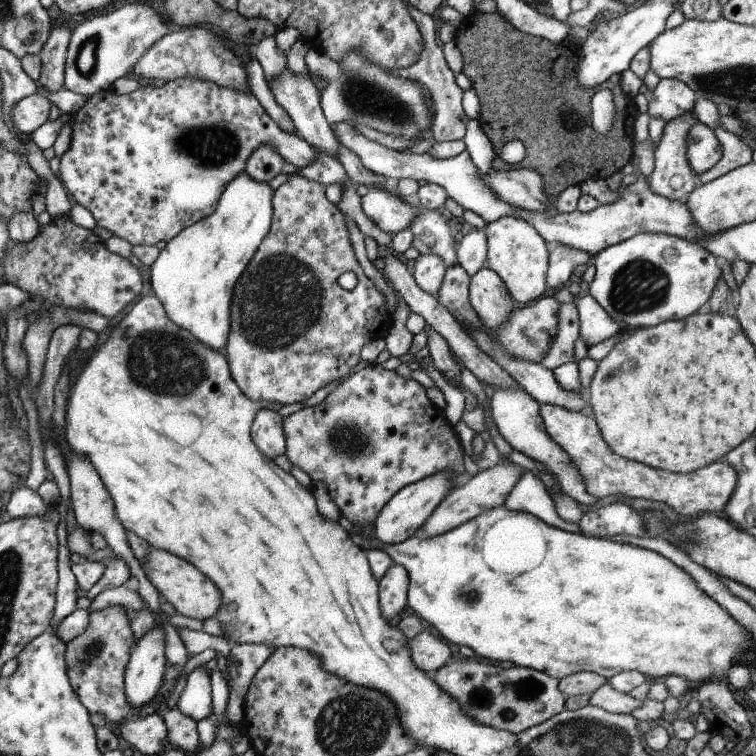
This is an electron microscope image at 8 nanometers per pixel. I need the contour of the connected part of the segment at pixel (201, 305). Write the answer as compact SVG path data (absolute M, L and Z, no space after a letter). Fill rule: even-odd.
M246 171L238 173L226 186L218 201L217 209L168 241L166 247L150 270L152 290L175 323L191 332L200 342L213 349L224 351L231 329L231 300L238 278L247 269L248 263L269 233L273 217L273 196L275 190L269 182L253 179Z

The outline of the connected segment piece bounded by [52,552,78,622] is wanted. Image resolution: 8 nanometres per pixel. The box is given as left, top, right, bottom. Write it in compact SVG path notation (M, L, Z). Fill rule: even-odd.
M61 552L60 565L57 566L57 570L60 571L60 581L57 584L57 606L54 609L52 622L62 620L78 608L75 591L77 582L75 575L70 571L69 557L67 552Z

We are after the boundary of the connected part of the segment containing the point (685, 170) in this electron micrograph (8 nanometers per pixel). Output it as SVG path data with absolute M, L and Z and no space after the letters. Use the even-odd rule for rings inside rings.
M694 108L680 116L669 120L663 129L662 137L655 150L654 161L655 169L647 177L650 188L659 195L675 201L684 201L687 196L696 188L697 178L692 167L689 165L687 155L689 147L689 132L694 125L700 123Z

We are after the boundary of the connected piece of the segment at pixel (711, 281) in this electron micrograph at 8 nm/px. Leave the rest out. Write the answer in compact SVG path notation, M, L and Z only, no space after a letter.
M640 233L595 255L593 281L586 291L618 322L632 328L658 326L664 321L682 320L707 308L712 291L722 276L718 258L700 245L666 233Z

